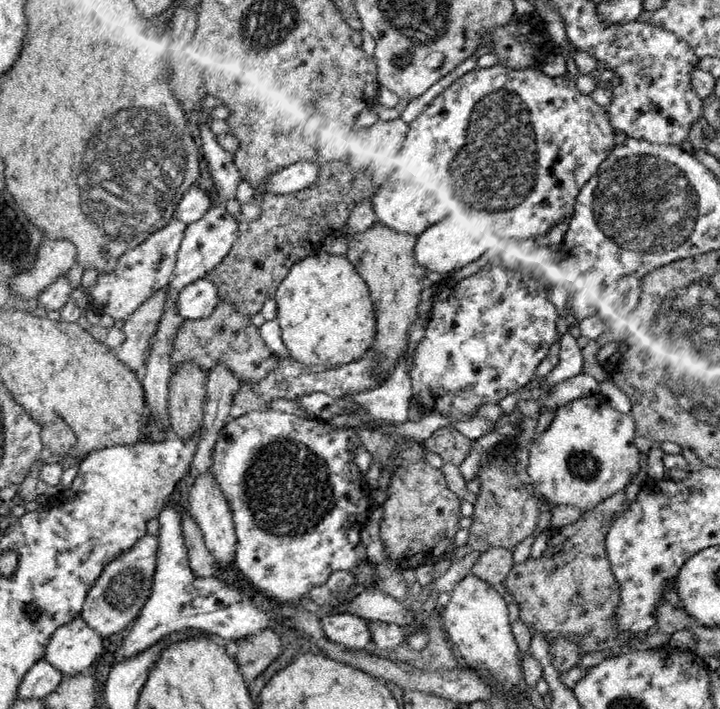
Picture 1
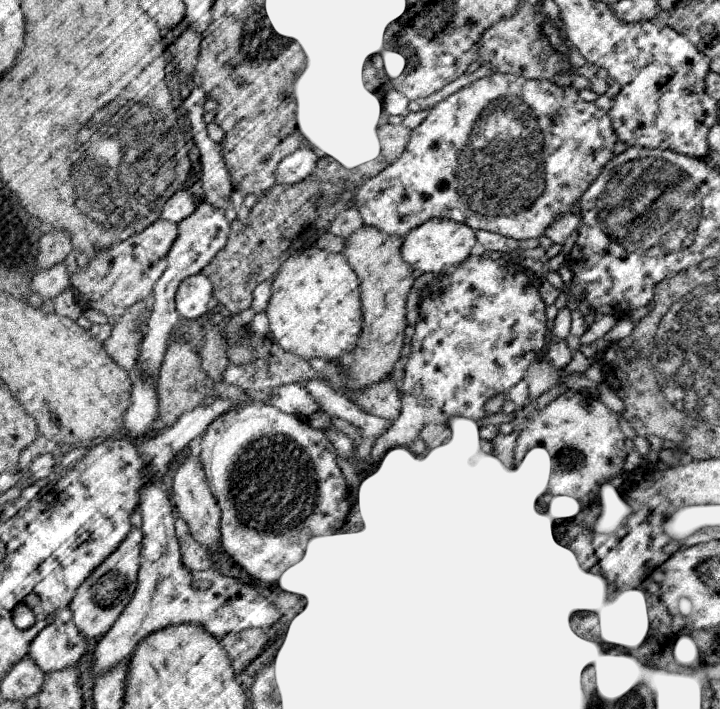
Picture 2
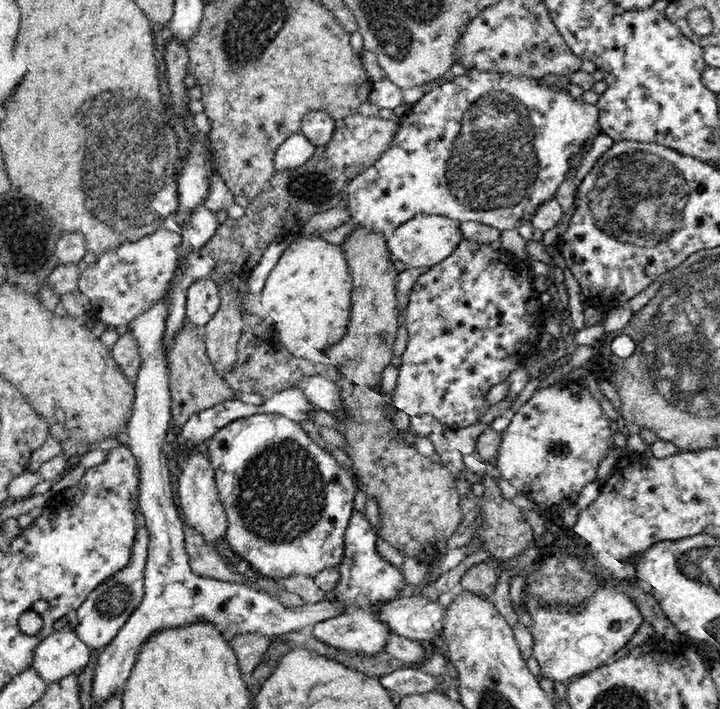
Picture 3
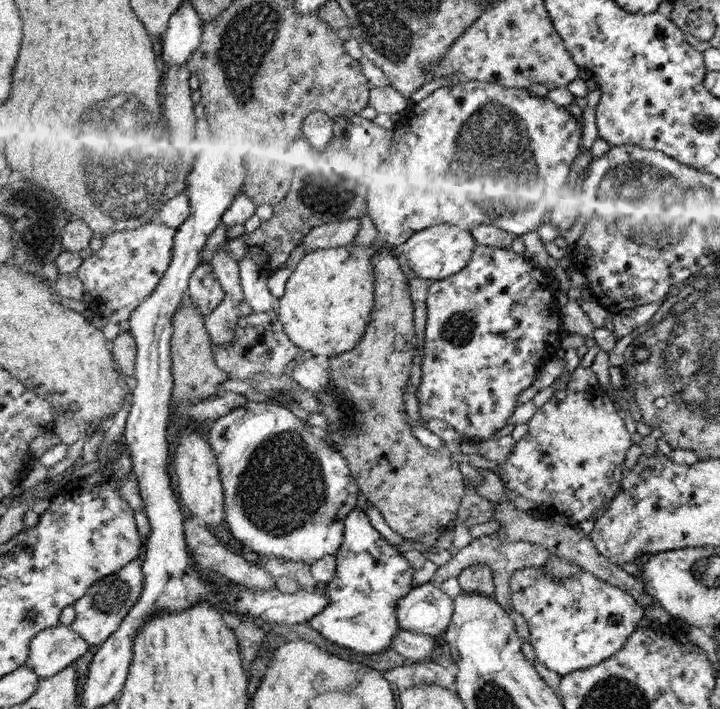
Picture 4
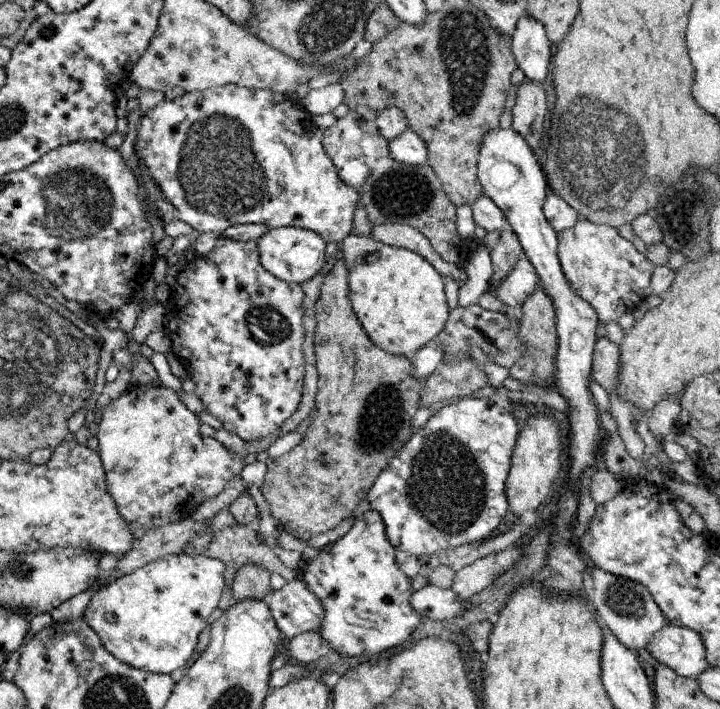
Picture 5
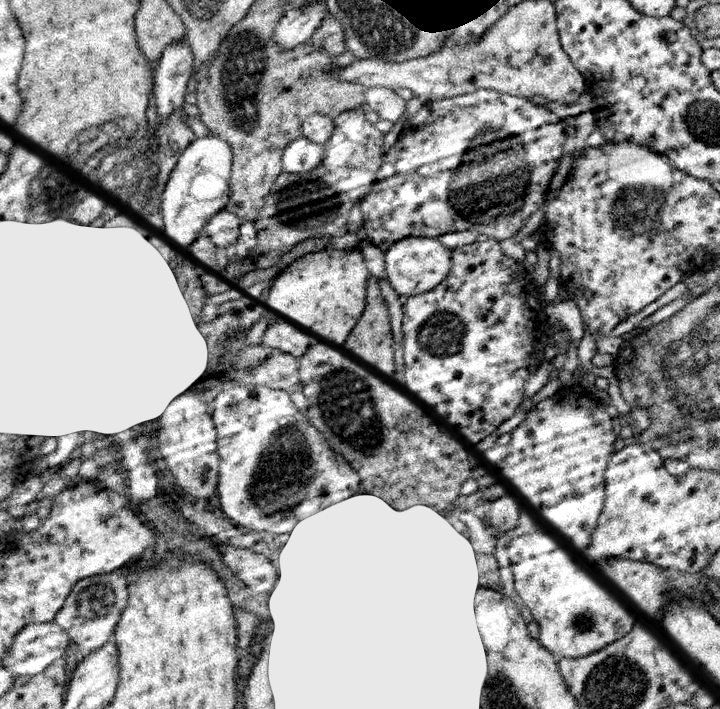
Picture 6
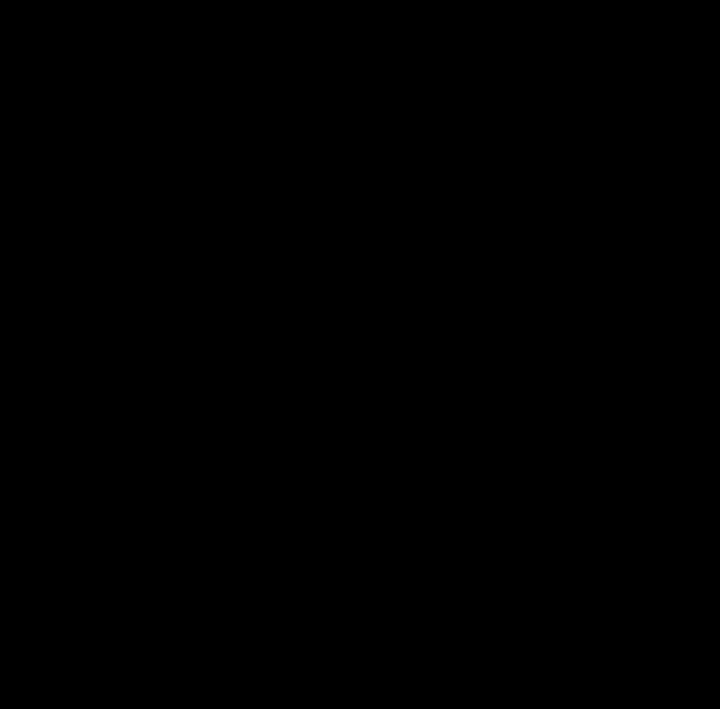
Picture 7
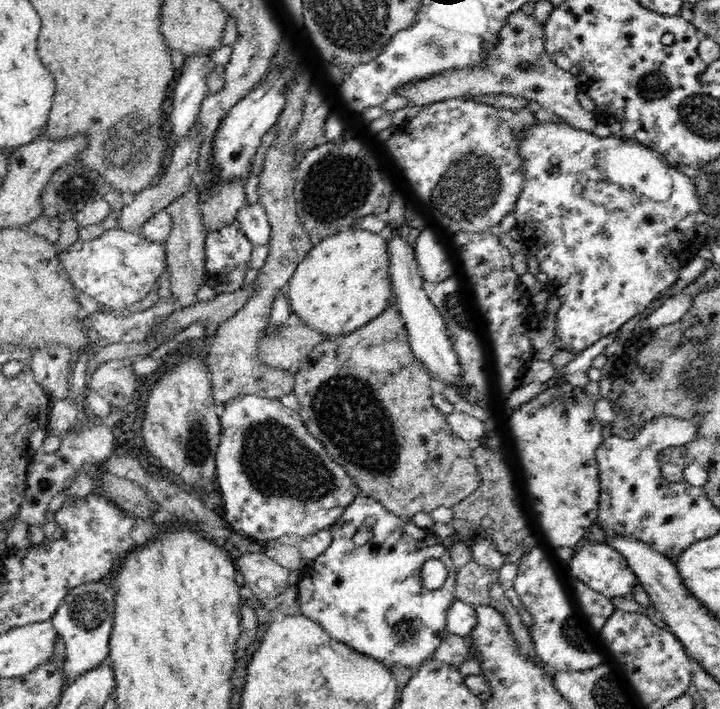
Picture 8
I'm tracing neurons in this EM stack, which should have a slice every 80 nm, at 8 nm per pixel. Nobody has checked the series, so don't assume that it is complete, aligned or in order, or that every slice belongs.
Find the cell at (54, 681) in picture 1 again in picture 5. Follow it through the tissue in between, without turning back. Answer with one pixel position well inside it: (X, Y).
(716, 686)

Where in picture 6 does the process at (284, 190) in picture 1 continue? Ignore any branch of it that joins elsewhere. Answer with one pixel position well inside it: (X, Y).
(302, 156)

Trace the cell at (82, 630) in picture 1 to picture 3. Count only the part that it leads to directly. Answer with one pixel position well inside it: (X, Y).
(64, 653)

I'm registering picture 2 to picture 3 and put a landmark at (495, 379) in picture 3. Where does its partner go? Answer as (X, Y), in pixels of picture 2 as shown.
(504, 386)

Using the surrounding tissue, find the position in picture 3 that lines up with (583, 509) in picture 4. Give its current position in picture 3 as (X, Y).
(565, 501)

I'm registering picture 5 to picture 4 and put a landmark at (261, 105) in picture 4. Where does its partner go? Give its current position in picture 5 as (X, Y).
(449, 105)

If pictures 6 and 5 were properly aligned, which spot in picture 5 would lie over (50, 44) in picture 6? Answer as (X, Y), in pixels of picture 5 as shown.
(659, 32)

